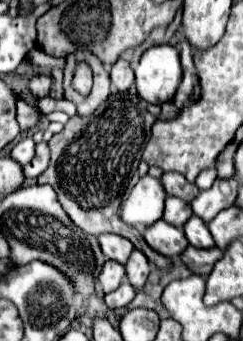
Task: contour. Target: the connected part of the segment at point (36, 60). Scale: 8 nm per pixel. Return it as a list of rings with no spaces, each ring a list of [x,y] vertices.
[[[31,49],[29,53],[27,53],[27,61],[33,65],[33,67],[37,67],[37,69],[55,69],[55,67],[59,67],[59,69],[63,69],[63,65],[67,63],[63,57],[61,59],[57,59],[57,57],[51,57],[51,55],[47,55],[47,53],[43,53],[41,49]]]

